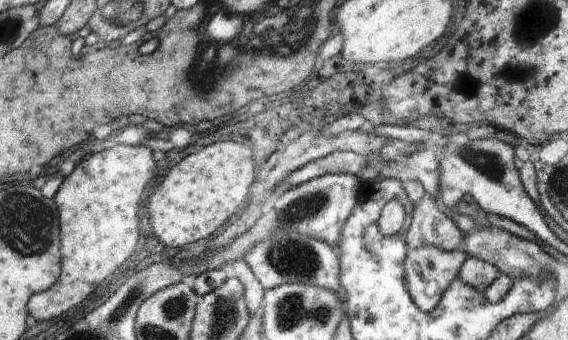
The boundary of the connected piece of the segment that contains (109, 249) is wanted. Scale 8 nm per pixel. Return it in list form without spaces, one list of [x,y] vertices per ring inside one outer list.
[[[117,144],[111,150],[103,150],[93,154],[77,164],[77,168],[67,176],[55,194],[55,204],[59,204],[61,216],[61,276],[59,284],[49,291],[39,293],[35,300],[31,300],[31,317],[34,322],[49,321],[73,306],[81,304],[97,286],[113,274],[133,252],[139,240],[139,202],[143,196],[145,186],[153,180],[157,164],[153,154],[147,146],[123,146]]]

